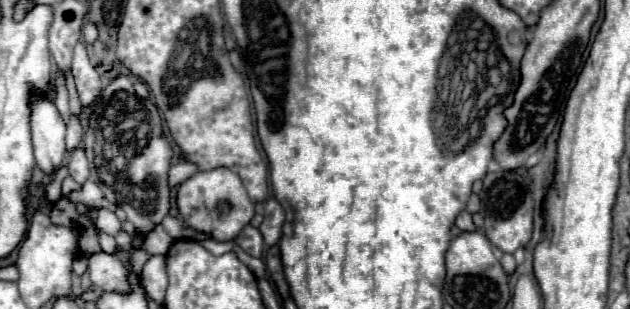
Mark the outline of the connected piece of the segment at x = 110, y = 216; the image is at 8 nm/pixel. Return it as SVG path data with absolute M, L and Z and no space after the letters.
M100 208L100 210L98 210L98 228L100 228L102 232L106 232L106 234L112 234L112 236L116 236L120 228L124 228L128 234L132 234L130 222L120 222L120 220L116 218L116 214L110 212L108 208Z

